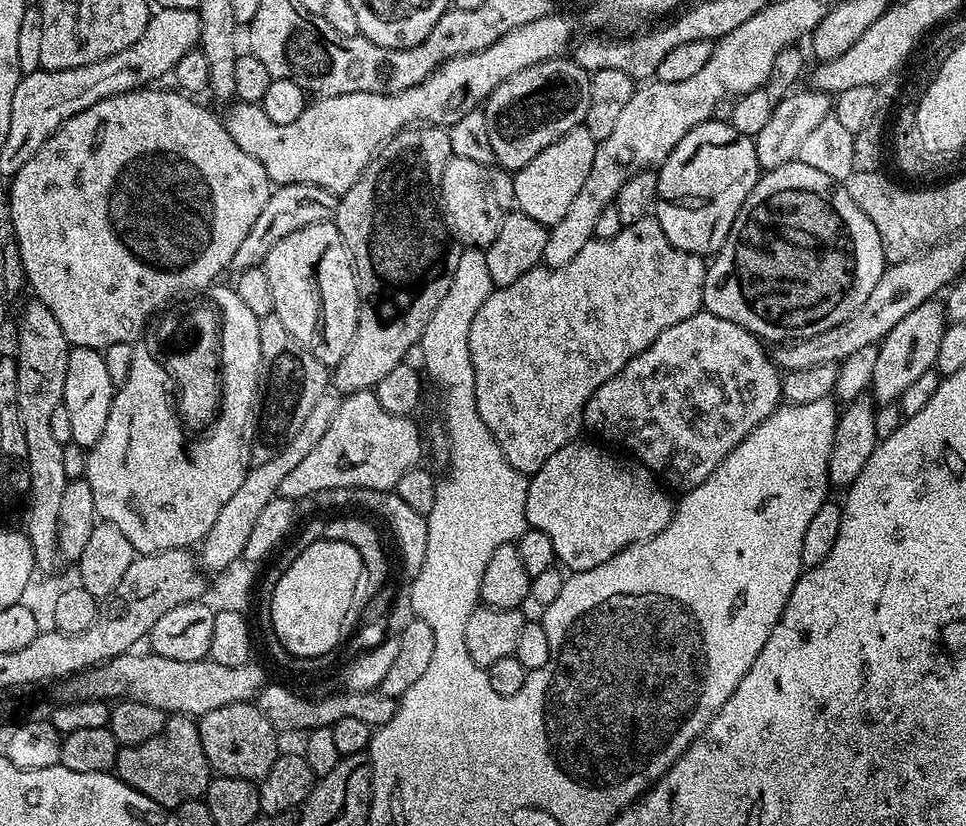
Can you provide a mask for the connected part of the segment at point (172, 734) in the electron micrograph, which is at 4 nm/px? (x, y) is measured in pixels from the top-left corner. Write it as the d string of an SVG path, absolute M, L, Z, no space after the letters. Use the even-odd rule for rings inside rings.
M184 714L173 715L154 738L133 748L121 747L116 754L114 772L123 784L129 784L168 810L187 800L203 797L210 779L210 765L202 750L199 727Z

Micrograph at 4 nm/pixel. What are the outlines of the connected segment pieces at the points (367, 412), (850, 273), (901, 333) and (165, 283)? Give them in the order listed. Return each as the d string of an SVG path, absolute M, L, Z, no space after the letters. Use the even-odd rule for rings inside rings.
M375 391L347 393L318 446L314 446L314 450L310 450L310 454L306 454L286 478L282 478L279 495L301 502L307 496L332 492L335 488L369 488L379 494L395 489L398 478L421 463L420 428L414 421L390 414L390 410L378 402Z
M797 158L786 162L786 166L767 169L750 190L726 242L707 265L702 308L750 330L764 342L805 340L850 318L866 302L885 267L878 230L858 210L858 202L850 198L843 183Z
M933 298L922 302L922 306L910 310L910 314L906 314L906 318L902 318L902 322L894 326L894 330L884 335L884 339L879 343L880 353L870 387L877 405L897 403L901 394L917 378L922 378L922 374L933 371L938 358L938 345L944 337L945 327L946 313L943 303Z
M145 86L134 92L111 96L90 106L90 110L74 114L41 146L38 154L34 154L34 158L30 158L30 162L11 177L9 184L12 185L6 189L8 213L16 235L16 249L26 270L28 288L31 295L50 310L73 348L103 350L115 343L139 341L148 321L157 313L173 302L188 298L191 292L202 291L224 267L227 269L231 265L238 245L245 240L258 214L262 214L262 206L266 206L272 197L274 185L262 162L258 162L258 158L250 158L242 146L232 141L223 119L219 115L216 117L210 109L203 108L196 101L199 99L179 90L171 91L163 92L160 86Z

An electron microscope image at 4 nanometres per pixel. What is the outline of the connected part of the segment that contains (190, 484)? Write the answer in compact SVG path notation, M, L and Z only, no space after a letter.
M232 286L218 289L214 304L220 313L220 348L226 353L220 358L220 412L211 428L201 435L204 437L193 442L192 460L188 460L188 448L184 445L186 428L178 415L178 400L170 374L152 357L150 349L143 346L134 347L129 376L115 389L102 438L98 438L93 448L86 452L88 461L82 476L94 494L97 517L105 524L118 526L138 554L165 552L171 548L191 549L199 545L210 526L214 526L222 506L226 506L238 486L242 486L242 478L246 478L250 467L248 419L251 416L253 419L258 389L262 384L258 346L260 317L245 306Z

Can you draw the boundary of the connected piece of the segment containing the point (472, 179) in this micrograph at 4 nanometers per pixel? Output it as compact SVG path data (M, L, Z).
M452 155L446 162L446 170L442 170L438 203L448 231L461 245L485 249L498 238L506 214L513 211L512 176L496 164L470 162L470 158Z

